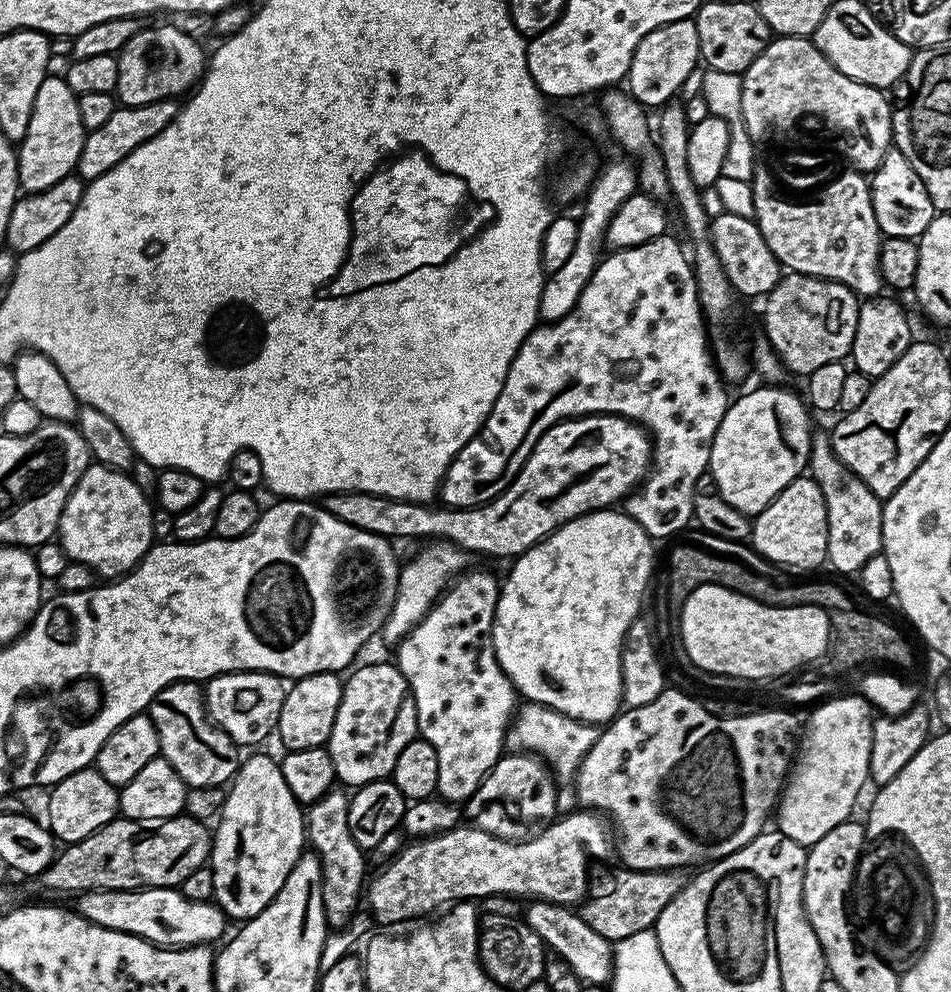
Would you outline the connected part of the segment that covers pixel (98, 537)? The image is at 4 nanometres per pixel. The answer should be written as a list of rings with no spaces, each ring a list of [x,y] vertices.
[[[89,463],[78,478],[60,519],[58,539],[69,561],[86,565],[100,578],[128,575],[154,543],[154,508],[150,500],[148,505],[148,500],[128,472],[115,472],[105,464]]]

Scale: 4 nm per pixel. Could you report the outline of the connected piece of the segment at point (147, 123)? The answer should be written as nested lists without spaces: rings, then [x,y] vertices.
[[[175,99],[159,100],[133,108],[116,107],[114,114],[110,114],[110,119],[103,126],[98,126],[98,130],[85,135],[82,154],[78,154],[75,175],[85,182],[102,178],[102,174],[106,174],[106,170],[114,170],[114,166],[118,166],[118,162],[126,158],[126,154],[134,154],[134,150],[138,150],[142,142],[150,142],[154,134],[162,134],[162,130],[166,130],[166,126],[174,122],[177,111]]]

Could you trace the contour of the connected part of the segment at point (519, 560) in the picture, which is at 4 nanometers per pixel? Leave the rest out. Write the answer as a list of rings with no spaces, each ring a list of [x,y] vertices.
[[[601,508],[599,512],[587,512],[554,529],[545,540],[539,540],[533,548],[511,561],[512,569],[500,584],[500,597],[492,623],[492,645],[502,670],[525,701],[544,704],[555,712],[593,726],[604,726],[616,719],[624,698],[620,651],[624,648],[624,635],[628,633],[628,628],[641,615],[640,603],[644,600],[644,591],[652,576],[652,544],[654,545],[653,537],[648,536],[646,530],[642,530],[642,526],[638,526],[638,522],[634,522],[634,518],[627,516],[623,510]]]

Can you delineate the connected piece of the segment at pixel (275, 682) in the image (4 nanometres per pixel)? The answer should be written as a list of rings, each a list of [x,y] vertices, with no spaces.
[[[227,672],[207,681],[204,707],[207,708],[212,723],[238,746],[260,744],[268,735],[276,732],[285,691],[285,681],[270,672]]]

